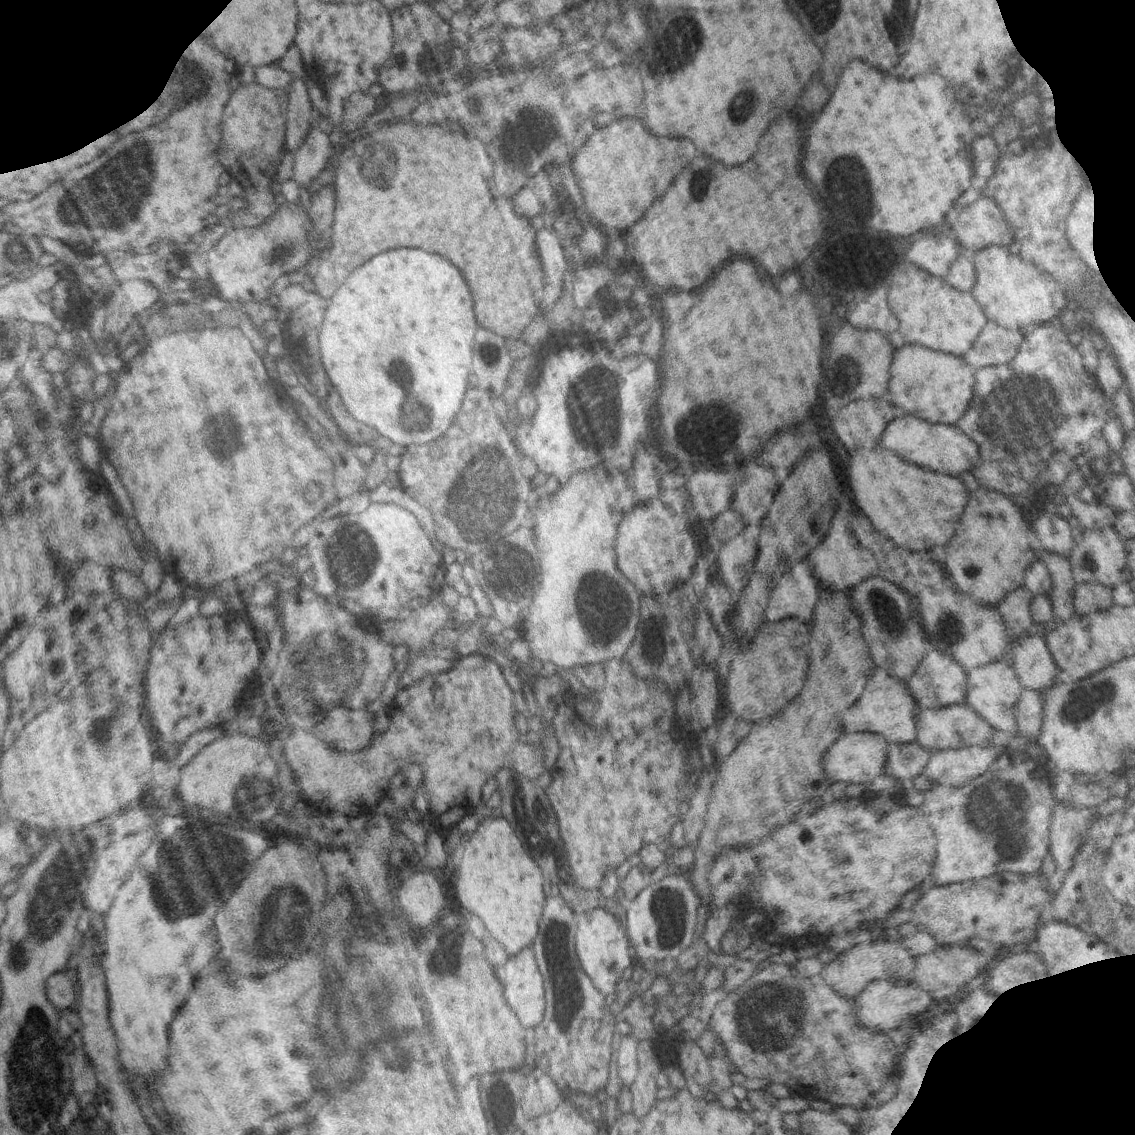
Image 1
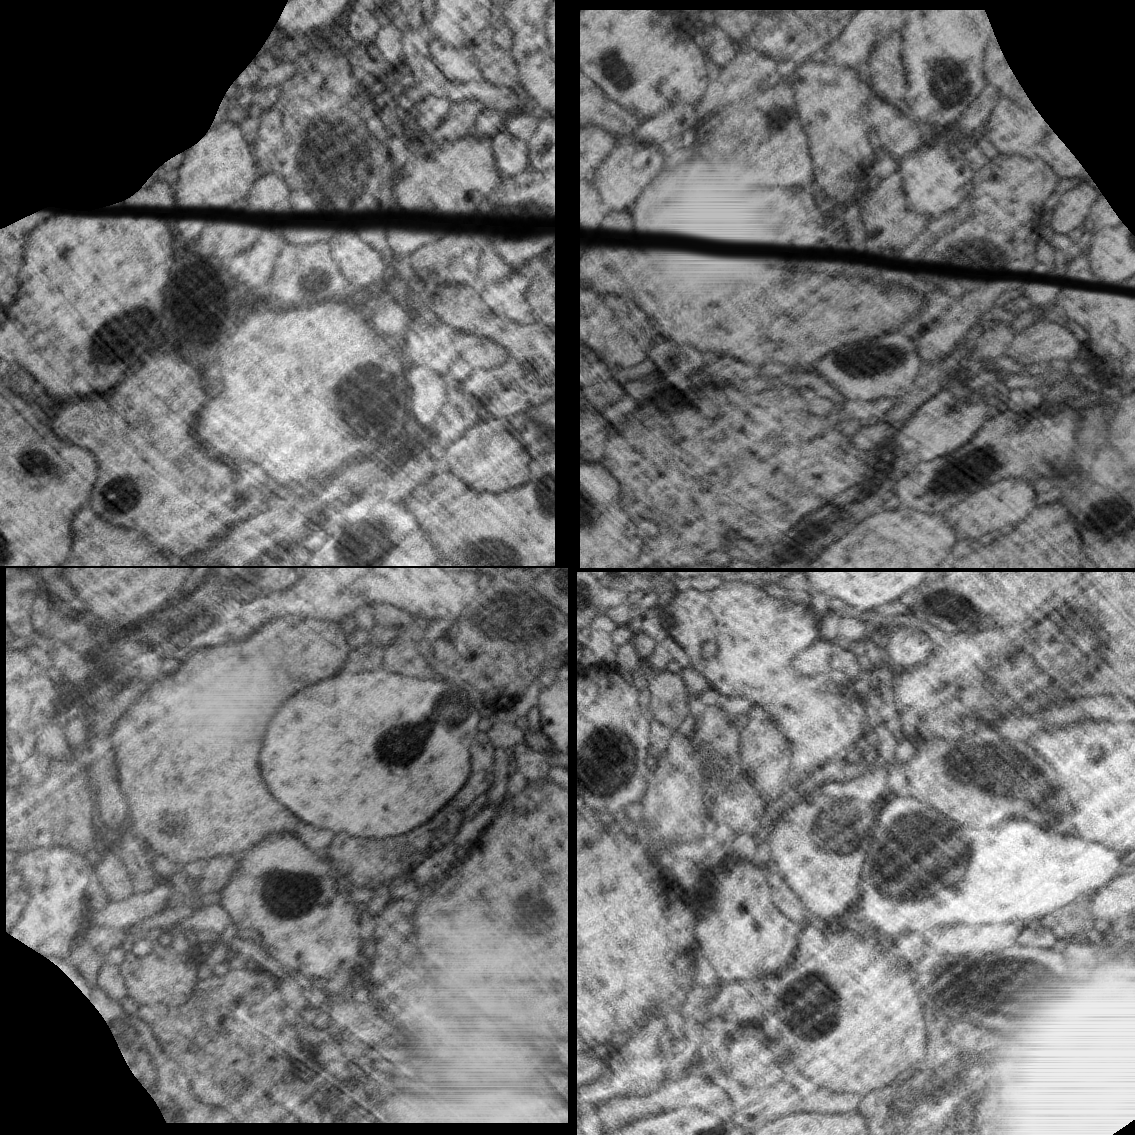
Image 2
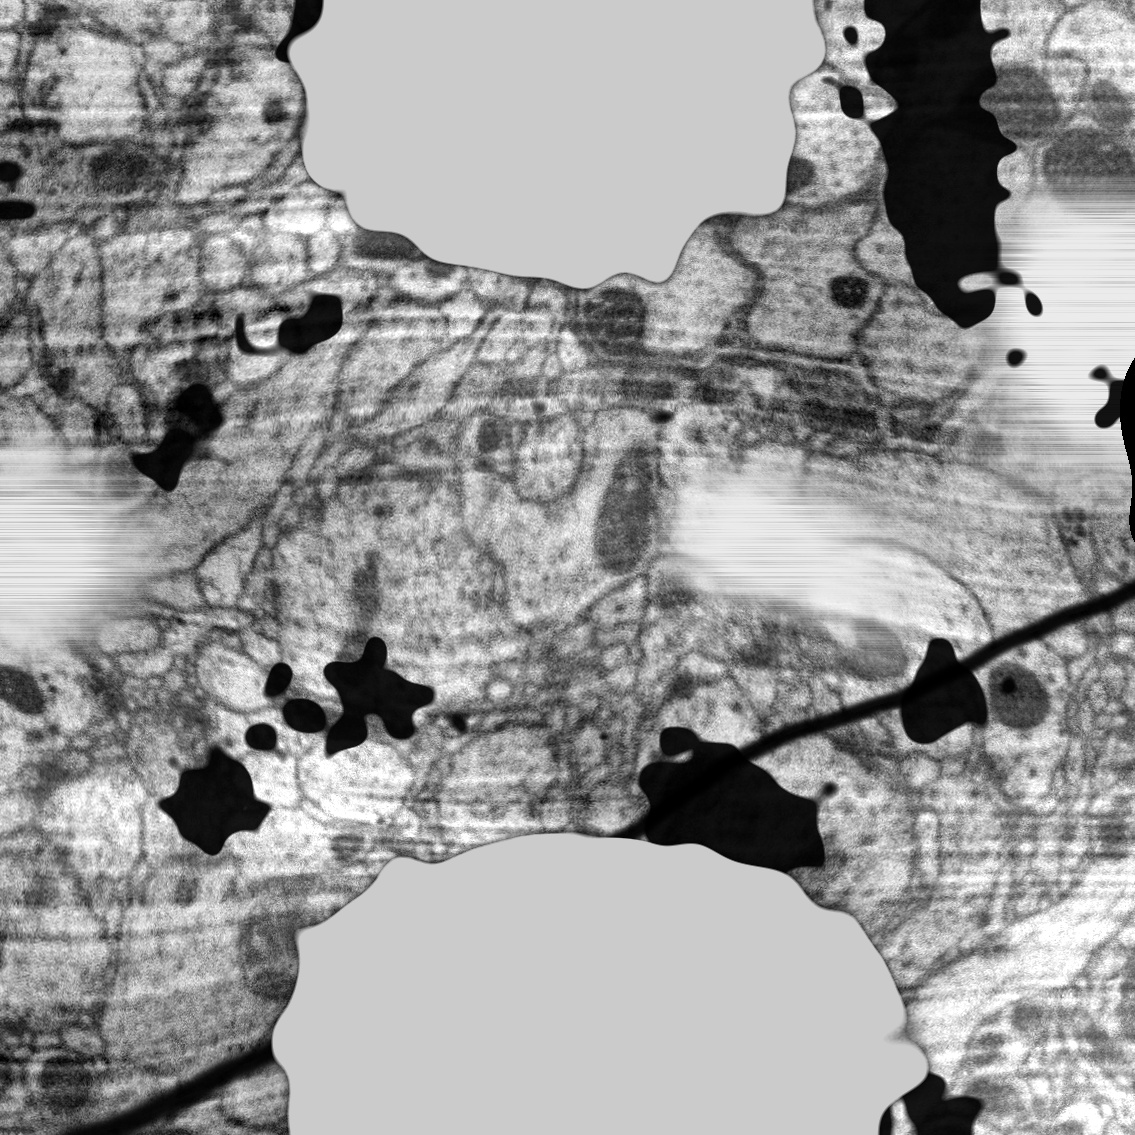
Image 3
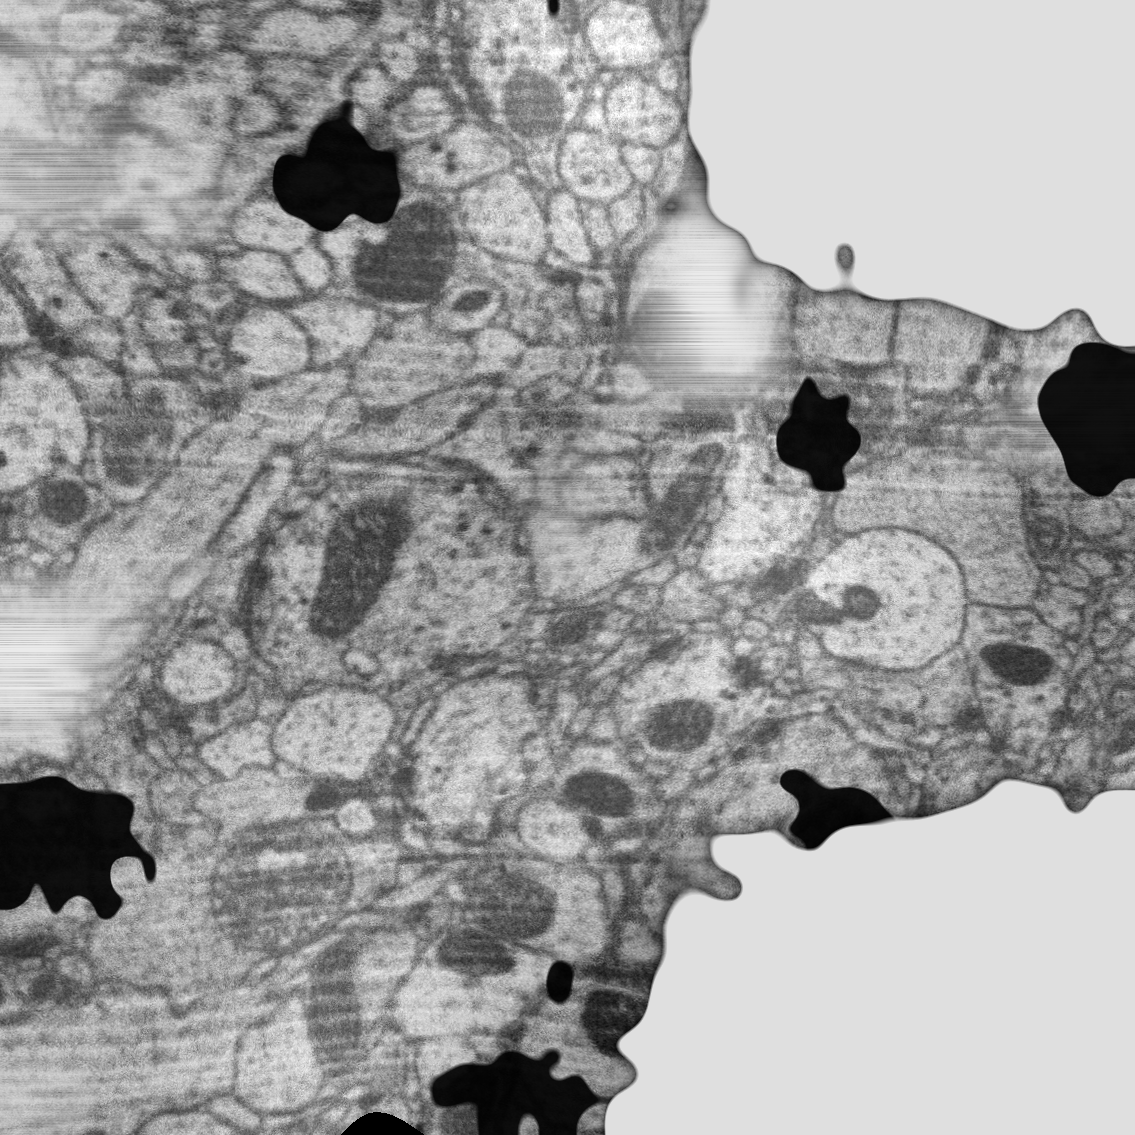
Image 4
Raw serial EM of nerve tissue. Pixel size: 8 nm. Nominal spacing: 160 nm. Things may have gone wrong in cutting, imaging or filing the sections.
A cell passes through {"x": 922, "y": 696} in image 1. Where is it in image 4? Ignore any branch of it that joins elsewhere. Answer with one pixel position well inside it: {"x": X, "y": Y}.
{"x": 312, "y": 264}

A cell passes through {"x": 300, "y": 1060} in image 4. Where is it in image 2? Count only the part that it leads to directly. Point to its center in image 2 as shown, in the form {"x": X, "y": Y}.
{"x": 1127, "y": 792}

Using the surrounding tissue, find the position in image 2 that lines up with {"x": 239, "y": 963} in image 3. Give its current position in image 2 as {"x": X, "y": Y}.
{"x": 1102, "y": 621}

